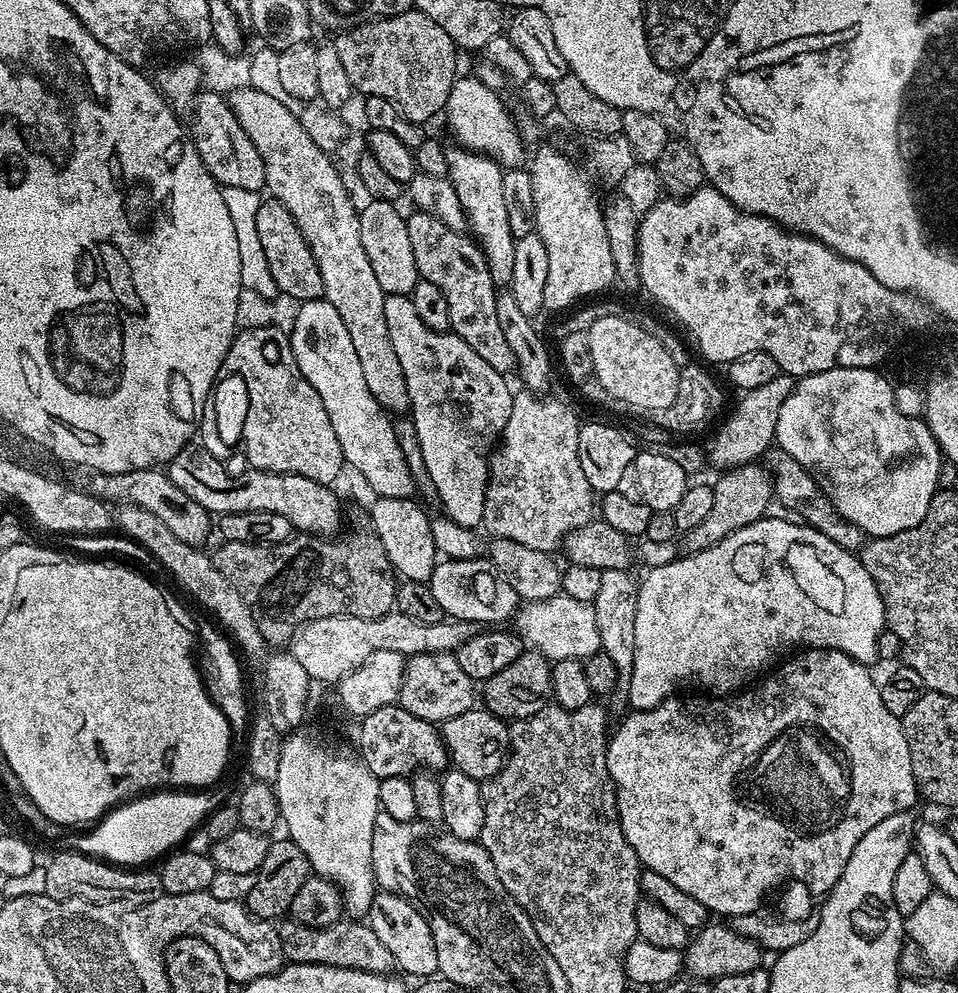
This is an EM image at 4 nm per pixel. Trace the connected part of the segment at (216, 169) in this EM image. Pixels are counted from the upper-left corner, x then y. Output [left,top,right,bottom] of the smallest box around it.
[190,90,266,193]

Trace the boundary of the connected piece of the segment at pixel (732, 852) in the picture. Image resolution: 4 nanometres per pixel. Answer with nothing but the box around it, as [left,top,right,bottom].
[606,648,918,918]

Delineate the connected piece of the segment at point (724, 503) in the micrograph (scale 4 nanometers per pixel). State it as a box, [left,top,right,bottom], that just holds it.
[683,463,773,554]

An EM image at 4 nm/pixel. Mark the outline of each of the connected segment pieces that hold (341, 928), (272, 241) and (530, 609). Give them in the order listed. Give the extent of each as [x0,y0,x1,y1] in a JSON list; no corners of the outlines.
[[278,918,395,975],[257,198,323,301],[514,594,601,662]]

